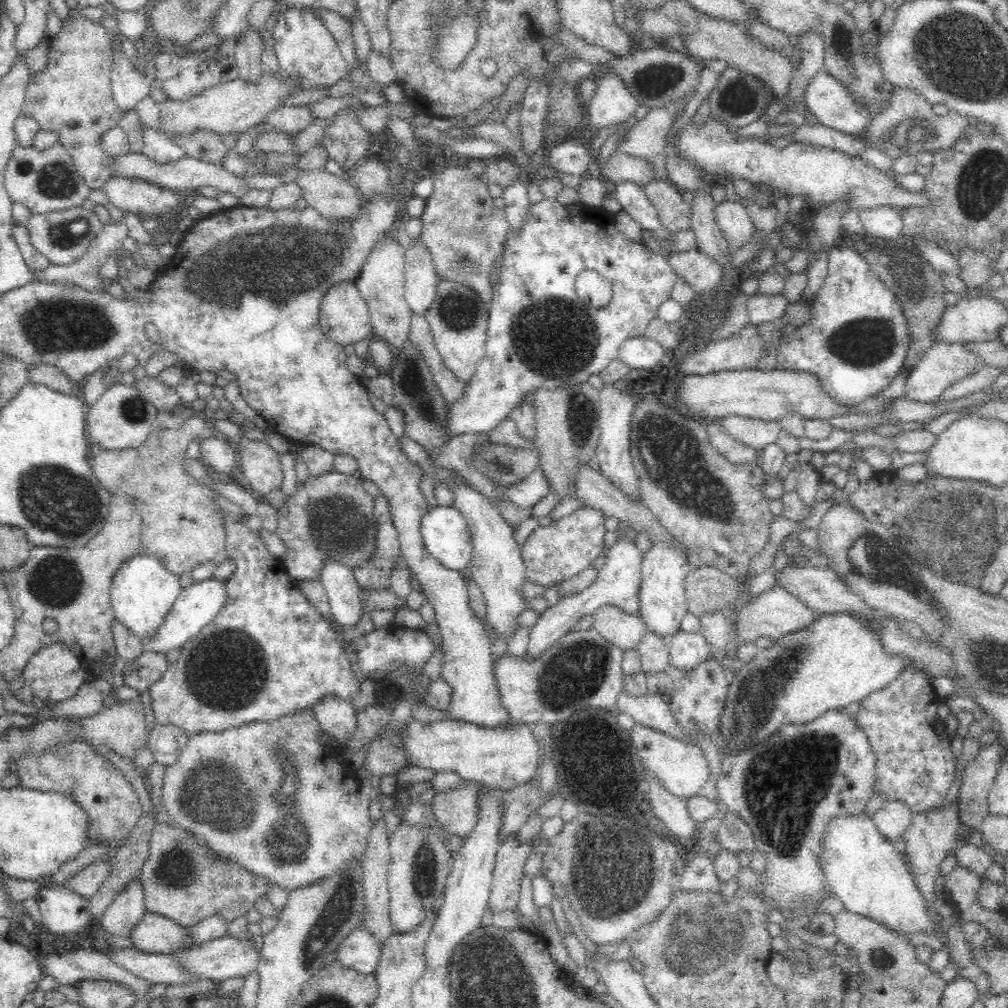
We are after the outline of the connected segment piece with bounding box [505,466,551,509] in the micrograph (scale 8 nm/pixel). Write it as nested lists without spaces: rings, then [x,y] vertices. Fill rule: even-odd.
[[[538,466],[527,478],[508,485],[505,491],[516,506],[532,509],[551,491],[550,479]]]

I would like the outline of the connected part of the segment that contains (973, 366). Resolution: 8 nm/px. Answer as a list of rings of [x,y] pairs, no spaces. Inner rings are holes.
[[[961,343],[933,344],[907,371],[906,378],[904,378],[903,398],[916,403],[936,402],[946,388],[965,376],[975,373],[983,364],[983,359],[978,357],[978,354],[970,353]]]

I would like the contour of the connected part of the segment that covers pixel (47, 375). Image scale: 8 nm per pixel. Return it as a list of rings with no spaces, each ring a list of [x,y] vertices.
[[[36,362],[30,369],[34,382],[47,384],[62,394],[74,395],[82,391],[82,382],[70,378],[55,362]]]

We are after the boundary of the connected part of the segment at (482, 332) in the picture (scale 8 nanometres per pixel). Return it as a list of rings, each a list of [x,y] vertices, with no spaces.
[[[438,278],[434,300],[425,312],[426,320],[442,357],[444,366],[460,382],[468,382],[476,370],[476,364],[484,356],[489,323],[490,303],[485,303],[480,295],[463,282],[449,278]]]

